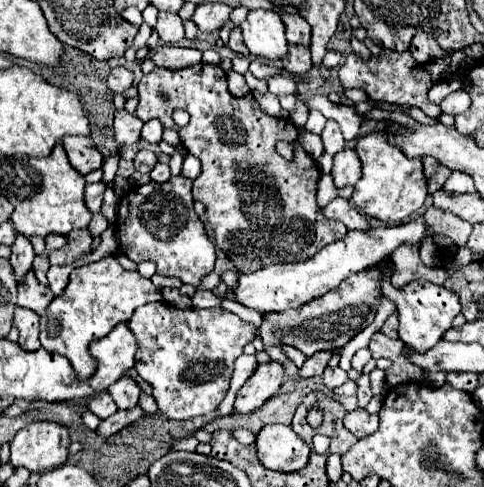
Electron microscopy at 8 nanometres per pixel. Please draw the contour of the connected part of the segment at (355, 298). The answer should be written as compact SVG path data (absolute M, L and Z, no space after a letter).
M371 267L369 271L351 275L351 279L345 279L335 291L329 291L327 295L321 295L299 309L263 315L263 323L259 327L259 337L263 345L275 345L275 347L291 345L299 349L305 357L311 357L317 351L341 349L359 331L363 331L367 325L373 323L381 297L379 275L381 275L379 269Z

